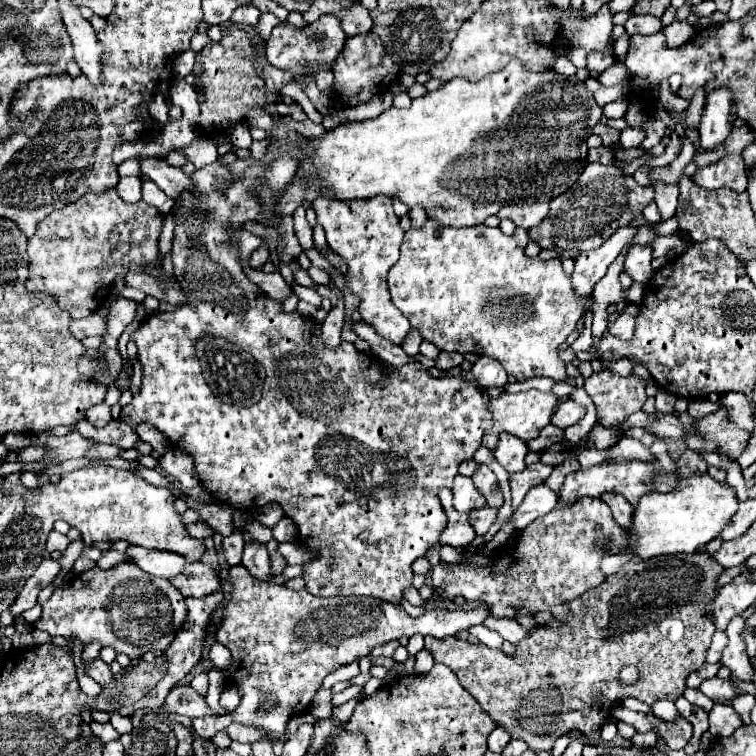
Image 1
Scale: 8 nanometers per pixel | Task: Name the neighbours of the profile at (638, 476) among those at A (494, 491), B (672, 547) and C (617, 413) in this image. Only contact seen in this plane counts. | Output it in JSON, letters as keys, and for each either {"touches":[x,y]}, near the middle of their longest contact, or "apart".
{"A":"apart","B":{"touches":[642,496]},"C":"apart"}

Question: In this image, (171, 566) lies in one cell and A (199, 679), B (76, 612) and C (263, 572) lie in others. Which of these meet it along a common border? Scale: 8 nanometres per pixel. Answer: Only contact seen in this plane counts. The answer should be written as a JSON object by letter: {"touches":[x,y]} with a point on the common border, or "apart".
{"A":"apart","B":{"touches":[147,571]},"C":"apart"}

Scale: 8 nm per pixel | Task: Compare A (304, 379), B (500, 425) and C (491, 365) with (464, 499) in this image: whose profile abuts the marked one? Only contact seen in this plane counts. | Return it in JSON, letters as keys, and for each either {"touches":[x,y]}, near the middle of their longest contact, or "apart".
{"A":{"touches":[453,480]},"B":"apart","C":"apart"}

